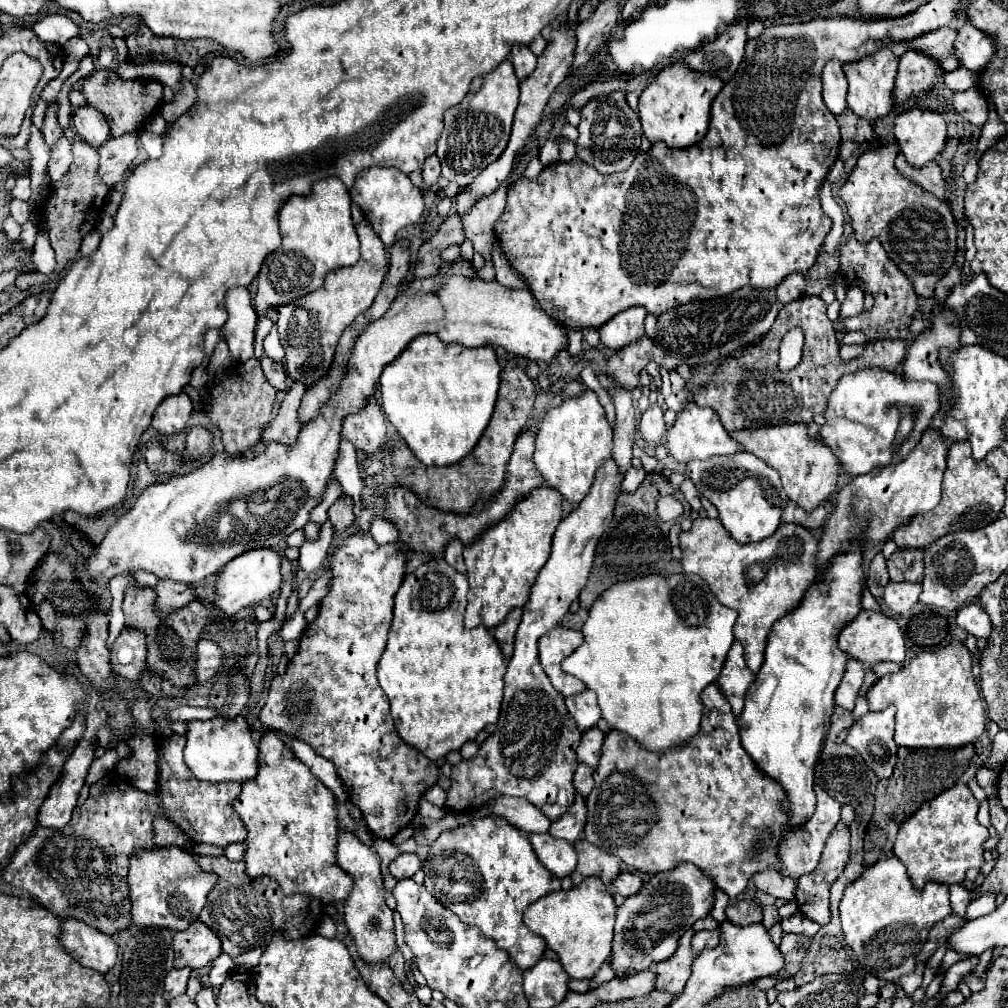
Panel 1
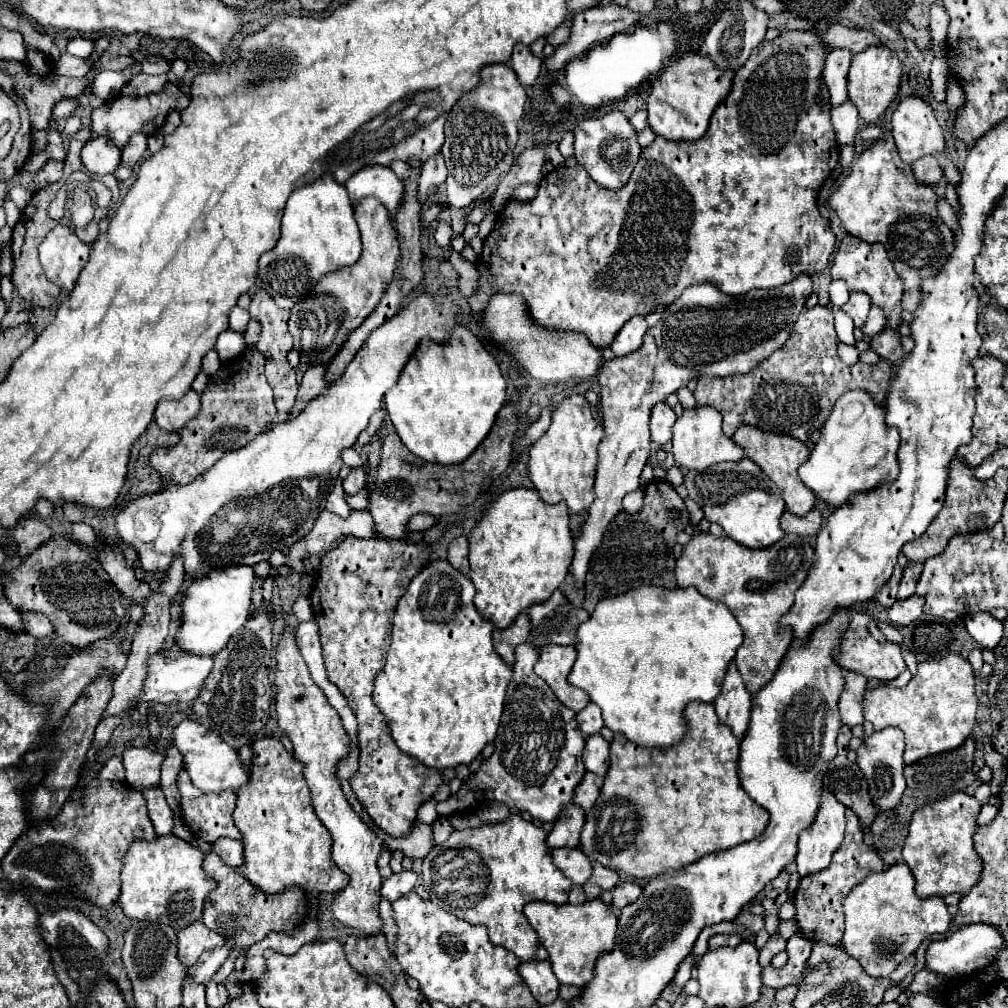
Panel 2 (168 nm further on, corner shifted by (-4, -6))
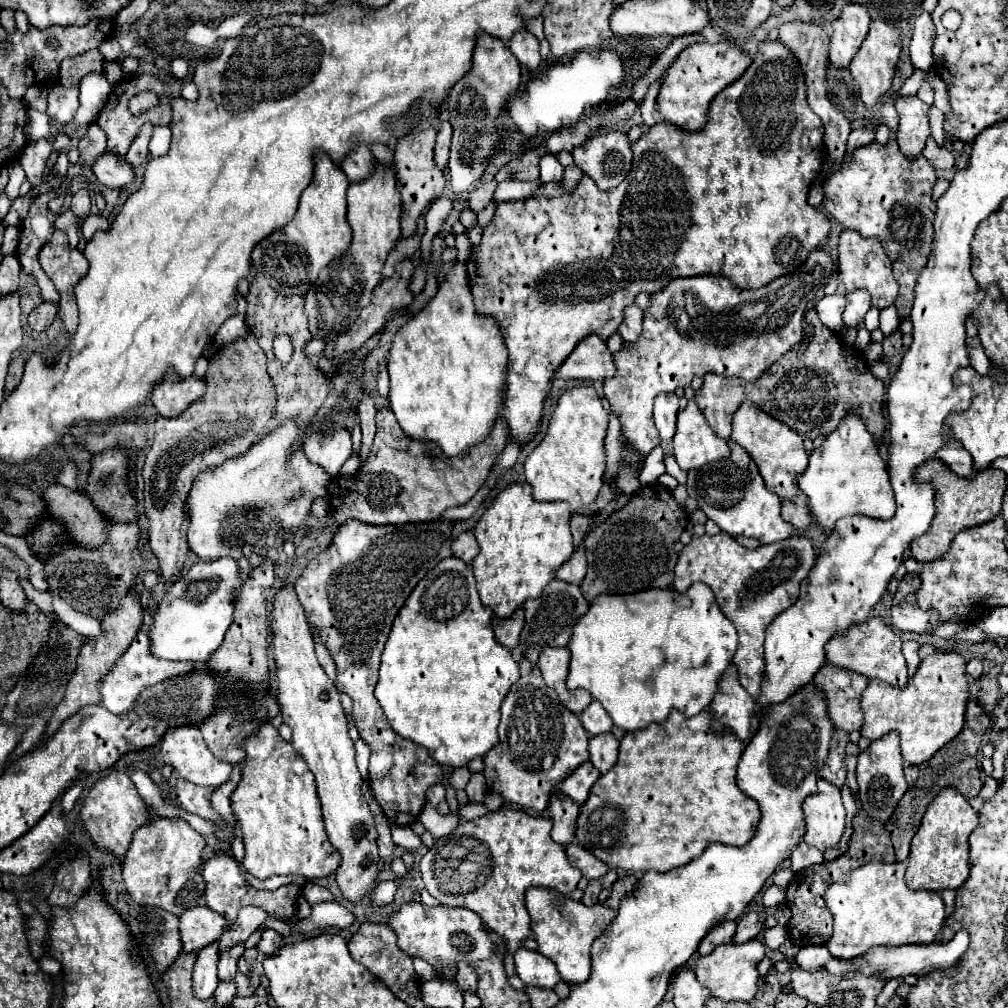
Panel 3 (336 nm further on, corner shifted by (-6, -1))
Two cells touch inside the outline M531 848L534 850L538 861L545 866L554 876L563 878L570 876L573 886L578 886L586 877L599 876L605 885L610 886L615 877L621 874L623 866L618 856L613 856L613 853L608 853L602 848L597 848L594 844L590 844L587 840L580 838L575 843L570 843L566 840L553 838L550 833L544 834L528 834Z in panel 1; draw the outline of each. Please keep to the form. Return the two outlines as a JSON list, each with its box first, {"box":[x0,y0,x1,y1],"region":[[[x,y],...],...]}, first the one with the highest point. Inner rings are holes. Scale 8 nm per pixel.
[{"box":[528,833,578,878],"region":[[[530,833],[528,840],[538,861],[554,876],[563,878],[574,872],[578,855],[573,843],[553,838],[550,833]]]},{"box":[569,838,623,886],"region":[[[583,838],[573,845],[578,855],[576,868],[572,874],[569,874],[573,886],[578,886],[586,877],[590,876],[599,876],[605,885],[610,886],[615,877],[621,874],[623,866],[618,856],[597,848]]]}]

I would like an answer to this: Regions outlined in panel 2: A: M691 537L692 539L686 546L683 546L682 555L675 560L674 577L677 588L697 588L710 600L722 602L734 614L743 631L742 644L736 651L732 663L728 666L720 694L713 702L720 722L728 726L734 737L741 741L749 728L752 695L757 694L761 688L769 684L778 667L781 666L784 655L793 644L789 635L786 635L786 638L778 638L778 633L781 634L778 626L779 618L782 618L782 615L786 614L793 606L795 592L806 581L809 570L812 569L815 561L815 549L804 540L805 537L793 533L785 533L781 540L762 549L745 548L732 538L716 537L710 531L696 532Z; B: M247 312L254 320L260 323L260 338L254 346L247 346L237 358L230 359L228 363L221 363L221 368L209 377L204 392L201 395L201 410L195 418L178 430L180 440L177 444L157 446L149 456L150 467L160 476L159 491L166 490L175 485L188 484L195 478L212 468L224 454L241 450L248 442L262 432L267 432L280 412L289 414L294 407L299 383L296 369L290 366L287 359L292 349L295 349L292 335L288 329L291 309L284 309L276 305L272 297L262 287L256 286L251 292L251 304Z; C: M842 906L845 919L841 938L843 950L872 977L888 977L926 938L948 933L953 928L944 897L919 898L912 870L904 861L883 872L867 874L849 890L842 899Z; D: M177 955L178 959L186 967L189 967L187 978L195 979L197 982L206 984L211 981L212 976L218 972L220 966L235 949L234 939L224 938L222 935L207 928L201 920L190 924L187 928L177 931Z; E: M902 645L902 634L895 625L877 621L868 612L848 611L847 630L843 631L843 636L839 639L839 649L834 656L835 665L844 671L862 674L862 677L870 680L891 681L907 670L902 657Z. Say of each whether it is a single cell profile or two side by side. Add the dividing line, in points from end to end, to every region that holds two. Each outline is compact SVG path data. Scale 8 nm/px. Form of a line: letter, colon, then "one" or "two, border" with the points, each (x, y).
A: two, border (733, 660), (745, 689), (751, 695)
B: two, border (255, 345), (257, 351), (264, 358), (265, 378), (271, 388), (272, 399), (278, 412)
C: one
D: two, border (227, 939), (218, 947), (207, 949), (189, 967)
E: two, border (877, 621), (876, 623), (880, 631), (890, 641), (901, 646)

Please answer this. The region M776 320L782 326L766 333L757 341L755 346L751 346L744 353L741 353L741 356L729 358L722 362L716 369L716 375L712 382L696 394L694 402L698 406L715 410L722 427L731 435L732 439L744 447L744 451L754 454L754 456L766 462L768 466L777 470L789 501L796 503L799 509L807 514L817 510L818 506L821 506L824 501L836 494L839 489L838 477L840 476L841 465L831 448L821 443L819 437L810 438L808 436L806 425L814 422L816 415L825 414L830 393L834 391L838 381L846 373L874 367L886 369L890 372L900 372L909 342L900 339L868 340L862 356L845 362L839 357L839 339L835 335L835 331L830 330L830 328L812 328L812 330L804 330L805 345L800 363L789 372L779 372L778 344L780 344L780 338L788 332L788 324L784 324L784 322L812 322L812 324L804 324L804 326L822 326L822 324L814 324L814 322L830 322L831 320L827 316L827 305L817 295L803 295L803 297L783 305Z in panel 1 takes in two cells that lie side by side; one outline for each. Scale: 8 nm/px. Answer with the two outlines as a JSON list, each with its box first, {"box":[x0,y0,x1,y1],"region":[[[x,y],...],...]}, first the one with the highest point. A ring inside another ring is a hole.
[{"box":[694,296,909,435],"region":[[[819,296],[797,298],[783,305],[776,318],[782,326],[774,328],[761,337],[755,346],[747,348],[741,356],[729,358],[722,362],[712,382],[700,390],[694,397],[695,404],[709,407],[718,414],[722,427],[733,435],[746,429],[759,429],[779,426],[787,423],[814,422],[818,414],[826,412],[830,393],[834,391],[838,381],[846,373],[879,367],[890,372],[902,370],[909,342],[904,340],[868,340],[862,356],[845,362],[839,357],[839,339],[830,328],[812,328],[804,330],[805,345],[800,363],[789,372],[779,372],[780,338],[788,332],[788,324],[784,322],[812,322],[804,326],[822,326],[814,322],[830,322],[827,316],[827,305]]]},{"box":[731,423,840,514],"region":[[[787,423],[759,429],[735,432],[731,438],[744,447],[744,451],[754,454],[780,474],[781,484],[789,501],[799,506],[804,514],[812,513],[824,501],[832,498],[839,489],[840,461],[831,448],[821,443],[819,437],[808,436],[807,424]]]}]

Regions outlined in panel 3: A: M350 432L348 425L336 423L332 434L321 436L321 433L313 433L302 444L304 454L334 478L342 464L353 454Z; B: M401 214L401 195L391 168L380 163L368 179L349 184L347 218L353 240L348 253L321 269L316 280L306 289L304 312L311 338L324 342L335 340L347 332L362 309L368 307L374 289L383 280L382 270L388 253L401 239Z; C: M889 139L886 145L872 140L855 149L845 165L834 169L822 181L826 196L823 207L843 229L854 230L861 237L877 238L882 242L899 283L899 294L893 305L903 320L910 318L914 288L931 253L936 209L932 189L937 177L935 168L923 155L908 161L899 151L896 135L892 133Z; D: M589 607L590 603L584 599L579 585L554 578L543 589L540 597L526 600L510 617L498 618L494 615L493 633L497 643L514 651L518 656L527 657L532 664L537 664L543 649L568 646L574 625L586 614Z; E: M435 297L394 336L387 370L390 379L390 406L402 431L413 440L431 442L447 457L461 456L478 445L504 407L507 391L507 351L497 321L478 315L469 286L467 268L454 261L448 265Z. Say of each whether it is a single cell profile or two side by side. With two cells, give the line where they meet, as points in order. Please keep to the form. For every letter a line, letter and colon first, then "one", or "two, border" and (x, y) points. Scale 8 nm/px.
A: one
B: one
C: one
D: two, border (523, 606), (524, 622), (515, 652)
E: one

